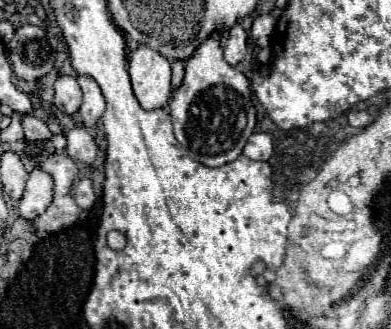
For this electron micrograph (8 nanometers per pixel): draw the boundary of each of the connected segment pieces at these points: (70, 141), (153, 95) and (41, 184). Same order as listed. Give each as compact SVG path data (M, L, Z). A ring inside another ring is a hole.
M73 127L65 133L65 137L67 137L67 155L71 159L83 161L83 163L95 161L97 145L85 127Z
M139 45L129 55L129 75L143 109L159 109L169 103L171 65L161 53L149 45Z
M39 165L33 167L25 183L25 193L19 203L19 215L27 221L41 215L47 209L47 205L53 201L53 187L55 187L53 177L47 171L43 171Z

